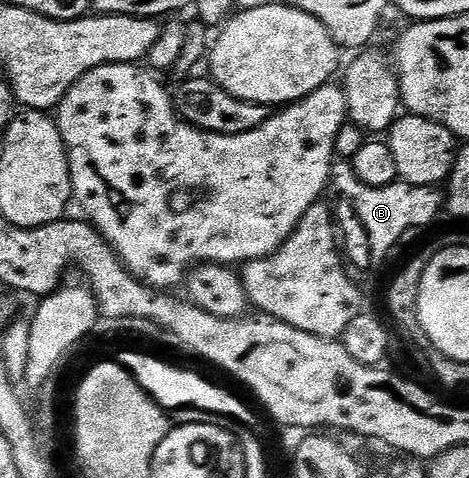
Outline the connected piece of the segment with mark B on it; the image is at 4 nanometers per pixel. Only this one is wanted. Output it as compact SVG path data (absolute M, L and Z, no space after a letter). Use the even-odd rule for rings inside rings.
M345 160L338 161L331 171L331 194L334 199L343 198L345 200L343 204L349 204L353 216L357 218L365 234L367 240L365 272L377 268L380 262L396 248L397 241L408 230L431 225L436 220L437 213L443 210L443 194L438 187L416 186L398 180L383 188L371 188L355 176L352 165Z

